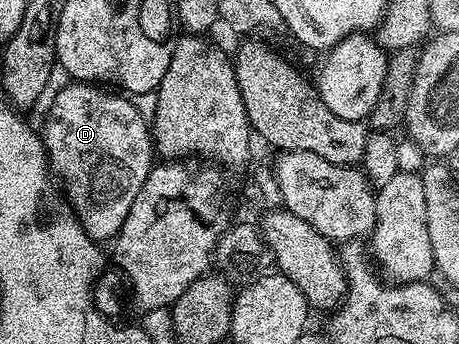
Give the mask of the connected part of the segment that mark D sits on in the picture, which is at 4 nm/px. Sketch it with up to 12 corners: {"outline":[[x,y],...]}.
{"outline":[[70,82],[40,124],[49,171],[95,242],[156,160],[130,100]]}

